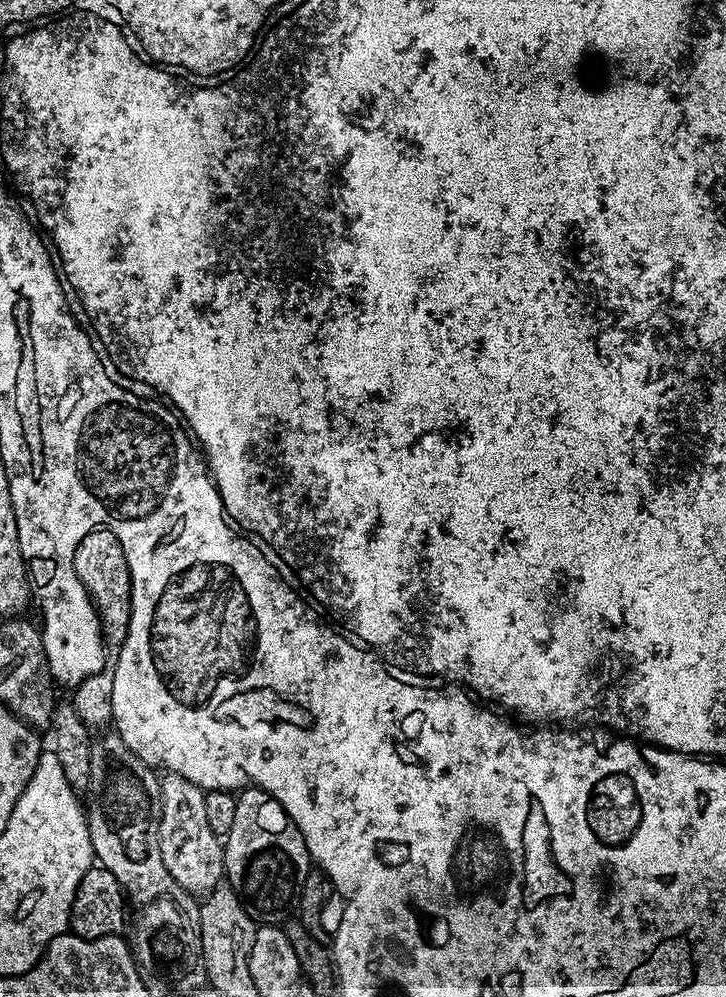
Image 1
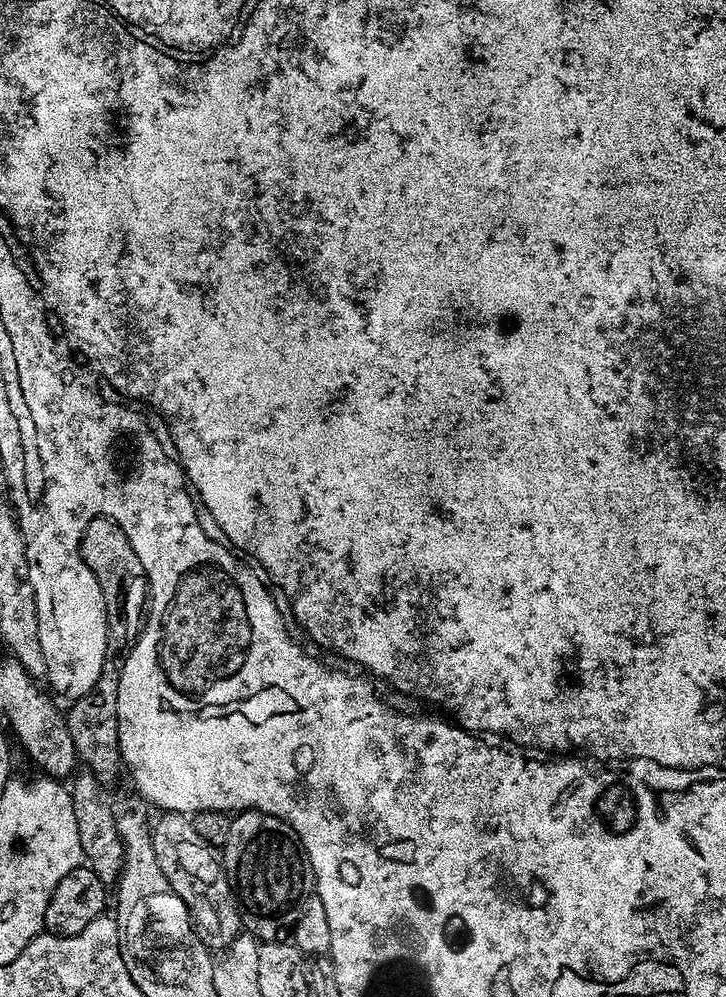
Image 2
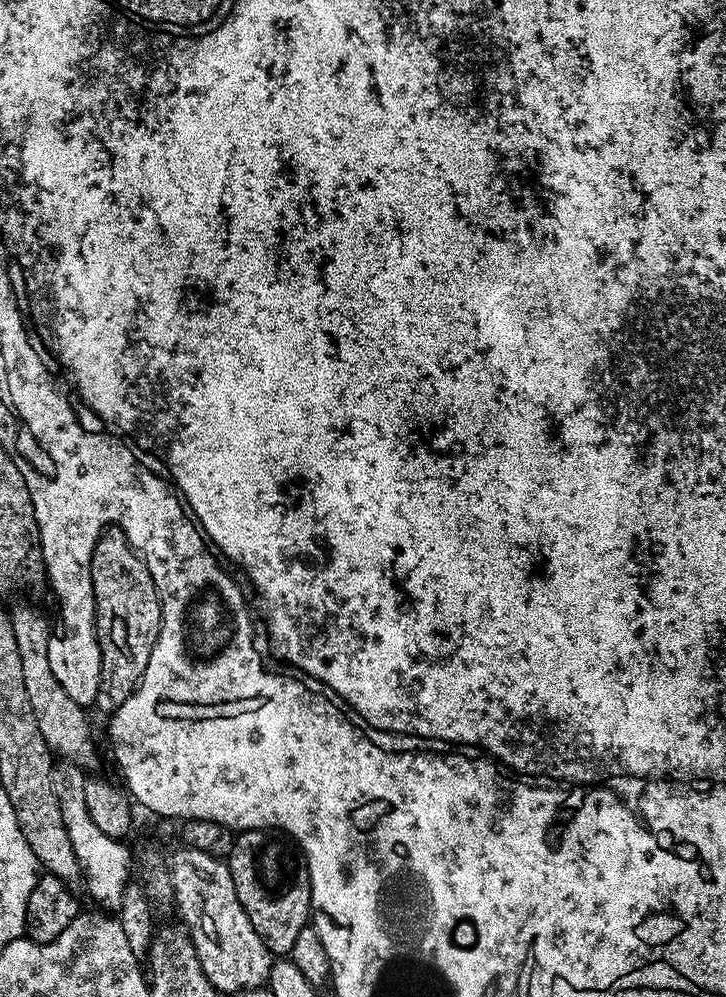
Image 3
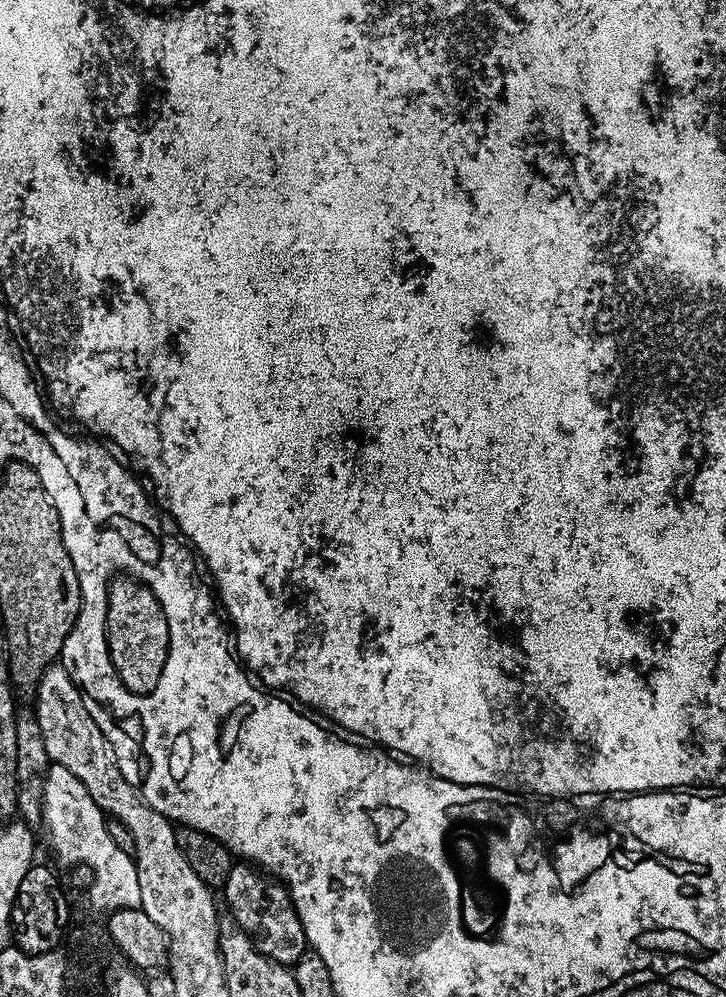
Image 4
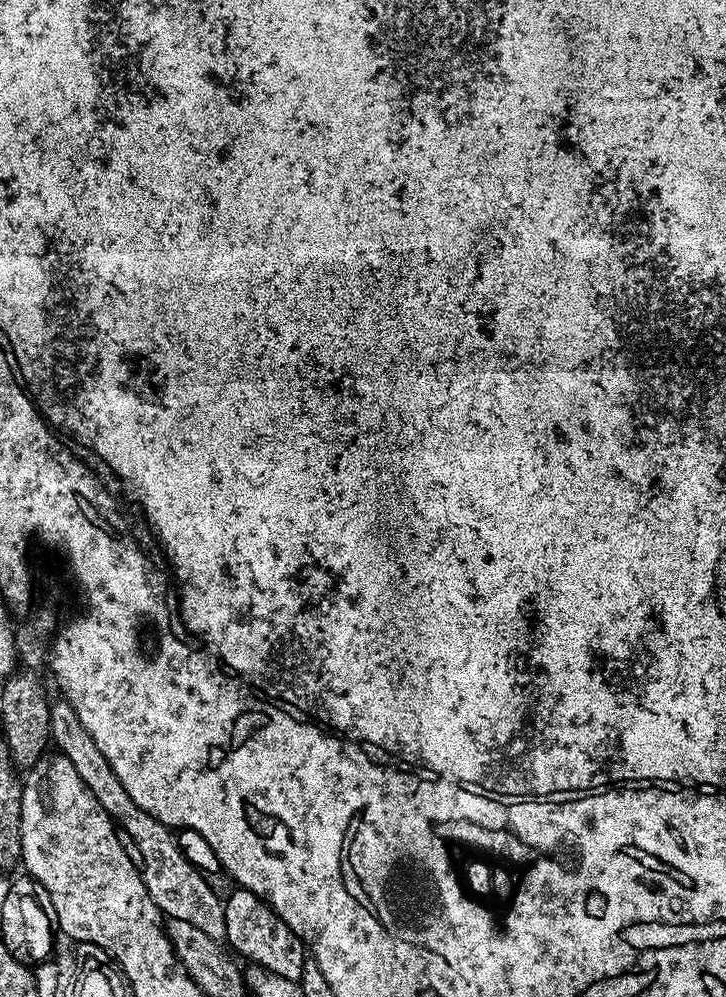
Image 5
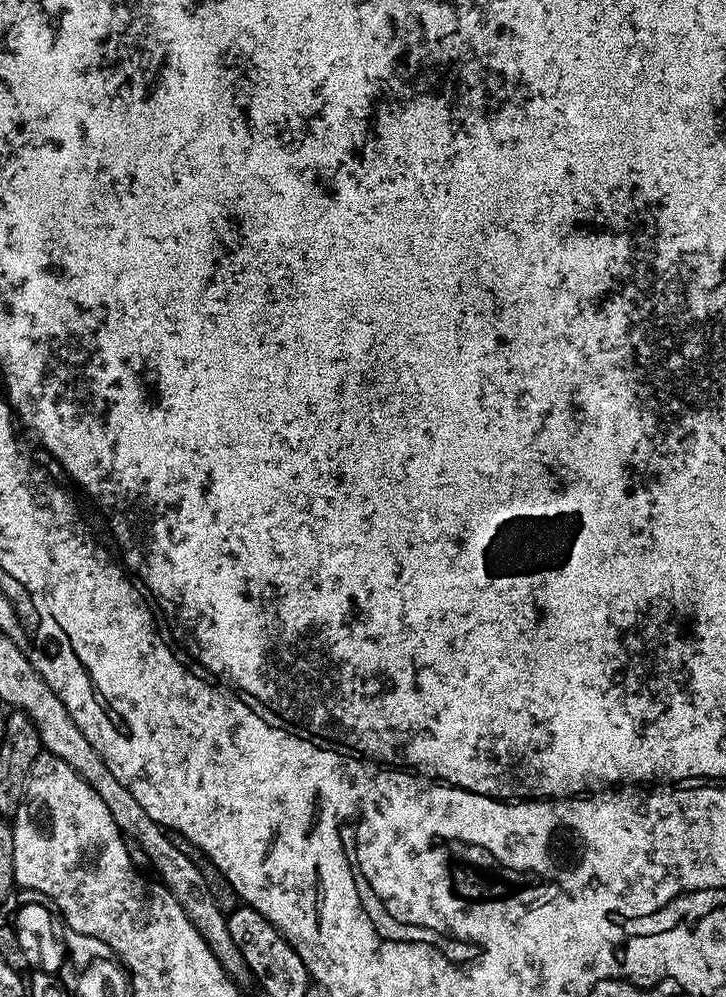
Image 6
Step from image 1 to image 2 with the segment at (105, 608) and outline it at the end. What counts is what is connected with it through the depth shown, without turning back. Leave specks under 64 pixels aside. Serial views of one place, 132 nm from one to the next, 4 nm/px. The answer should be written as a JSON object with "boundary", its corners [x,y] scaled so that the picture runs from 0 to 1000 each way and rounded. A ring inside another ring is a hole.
{"boundary":[[[136,518],[121,525],[116,539],[110,542],[110,558],[121,565],[121,571],[129,576],[129,580],[135,580],[135,588],[146,604],[150,647],[160,649],[161,646],[167,652],[180,650],[191,640],[201,621],[201,607],[207,601],[204,577],[196,564],[190,564],[190,556],[185,556],[185,548],[179,548],[179,537],[175,533],[171,534],[171,529],[169,525],[156,522],[153,518]],[[145,668],[132,689],[117,698],[98,703],[99,711],[91,714],[96,739],[102,742],[109,765],[135,779],[139,786],[149,788],[164,774],[168,774],[165,745],[163,744],[163,684],[165,670]]]}

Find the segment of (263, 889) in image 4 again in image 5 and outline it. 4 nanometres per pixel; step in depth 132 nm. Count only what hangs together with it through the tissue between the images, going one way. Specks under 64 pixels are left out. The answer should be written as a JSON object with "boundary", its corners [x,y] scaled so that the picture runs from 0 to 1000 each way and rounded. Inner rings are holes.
{"boundary":[[[329,889],[321,890],[320,896],[309,903],[309,920],[309,943],[320,946],[318,954],[326,960],[343,959],[351,970],[372,973],[377,979],[412,984],[421,962],[419,946],[368,905],[355,901],[355,897]]]}

